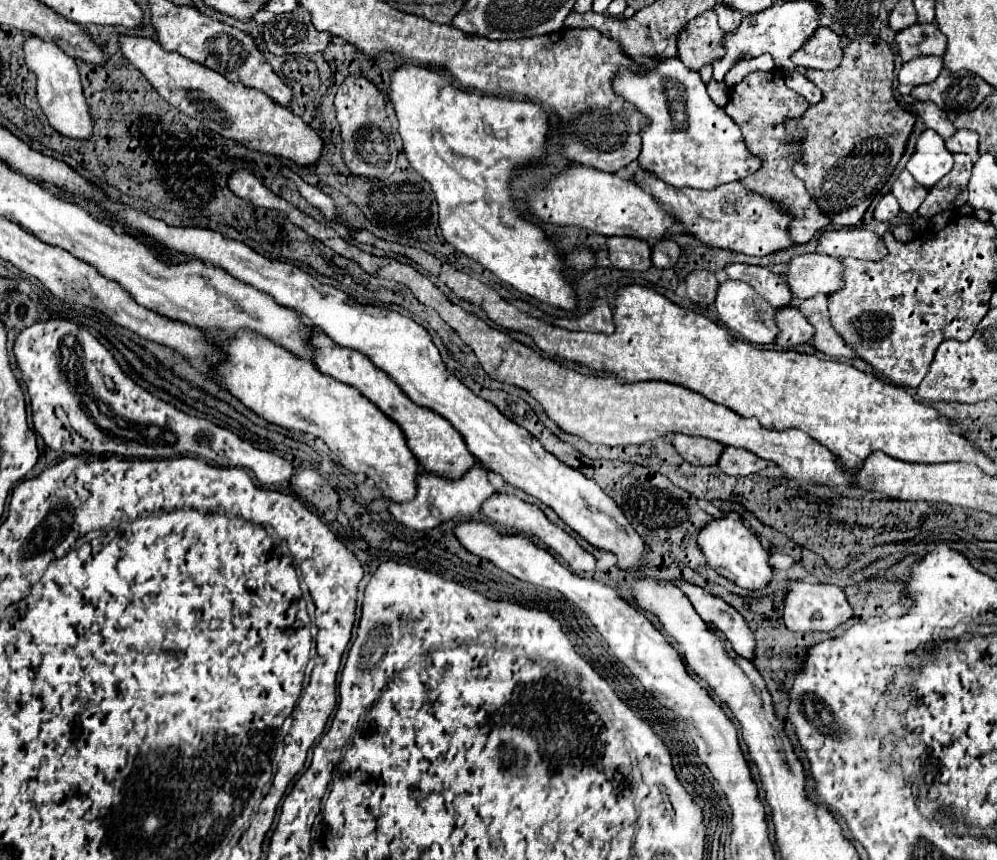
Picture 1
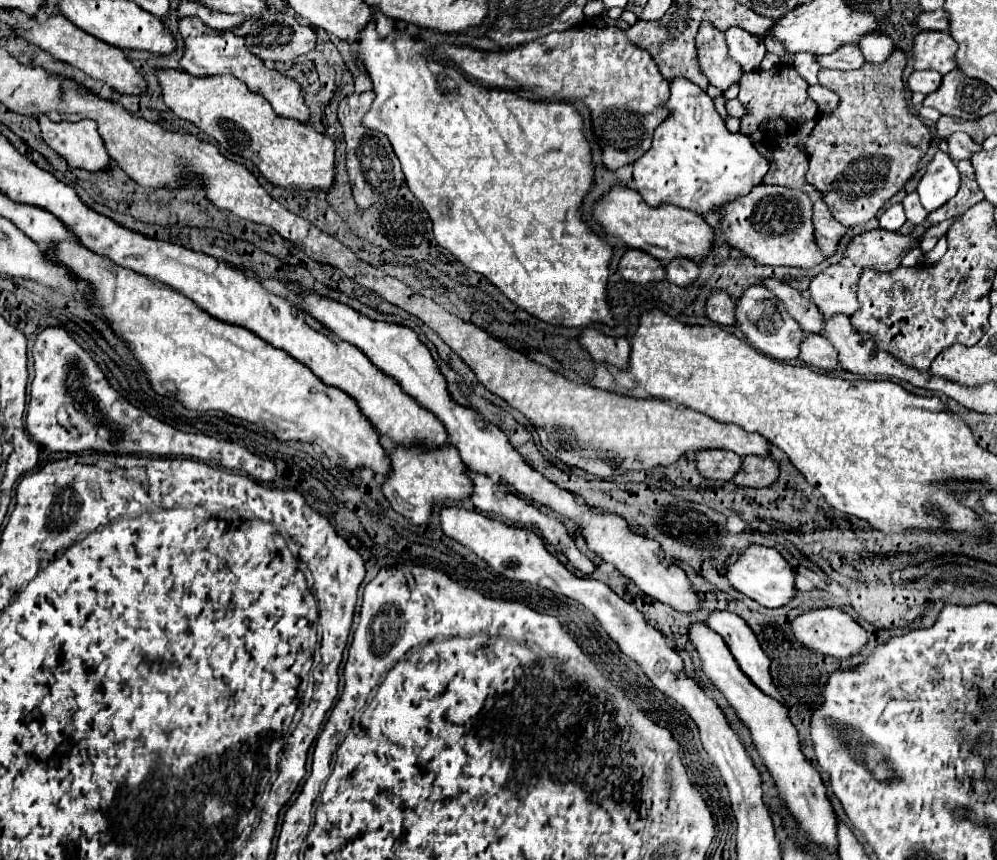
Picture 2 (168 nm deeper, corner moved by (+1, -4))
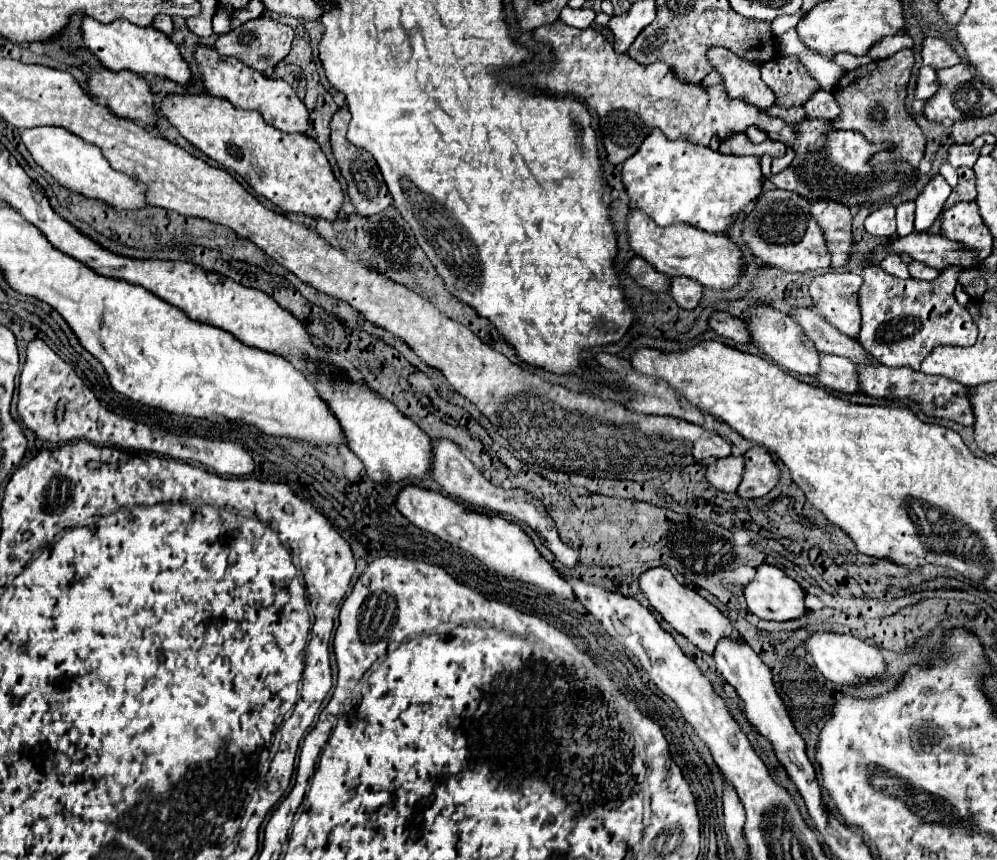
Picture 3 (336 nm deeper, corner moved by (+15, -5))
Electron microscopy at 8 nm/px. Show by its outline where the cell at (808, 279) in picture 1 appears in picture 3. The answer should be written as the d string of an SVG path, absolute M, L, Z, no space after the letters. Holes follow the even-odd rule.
M828 272L810 284L814 310L850 338L858 338L860 332L858 290L862 282L864 278L852 272Z

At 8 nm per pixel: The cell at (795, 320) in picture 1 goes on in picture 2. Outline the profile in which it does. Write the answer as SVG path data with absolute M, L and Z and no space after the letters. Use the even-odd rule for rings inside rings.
M808 333L802 343L800 343L800 353L798 357L808 363L814 365L818 369L838 369L836 363L836 349L830 345L830 341L824 335L816 335L816 333Z

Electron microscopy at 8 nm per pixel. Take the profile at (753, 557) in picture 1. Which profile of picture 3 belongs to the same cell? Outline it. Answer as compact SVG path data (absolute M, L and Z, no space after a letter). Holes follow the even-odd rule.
M770 564L758 568L756 578L746 586L744 594L750 612L762 620L786 622L806 614L806 592L796 580Z

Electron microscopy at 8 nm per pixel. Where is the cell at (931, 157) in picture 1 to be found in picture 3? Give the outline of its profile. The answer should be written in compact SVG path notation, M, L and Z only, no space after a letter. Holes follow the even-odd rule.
M936 176L934 180L928 182L924 192L916 198L916 222L914 222L916 232L926 232L936 222L936 218L944 210L944 202L950 196L950 192L952 188L946 184L942 176Z

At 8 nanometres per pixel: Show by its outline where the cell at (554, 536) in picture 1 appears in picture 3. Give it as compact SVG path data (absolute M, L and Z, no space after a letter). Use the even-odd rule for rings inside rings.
M436 438L432 440L432 464L430 464L430 470L432 470L432 478L440 484L440 488L454 496L454 498L460 498L462 502L468 502L476 508L488 508L496 514L502 514L502 516L508 516L516 522L526 522L540 538L542 542L546 544L546 548L556 556L558 562L562 562L564 566L574 566L576 560L578 560L578 552L572 550L570 546L566 546L558 532L556 532L556 526L554 526L554 520L546 514L544 506L540 504L540 500L536 500L534 496L530 496L526 490L522 488L514 488L514 490L504 490L502 486L494 486L490 480L484 478L484 474L480 470L474 468L474 464L462 454L460 446L448 438Z

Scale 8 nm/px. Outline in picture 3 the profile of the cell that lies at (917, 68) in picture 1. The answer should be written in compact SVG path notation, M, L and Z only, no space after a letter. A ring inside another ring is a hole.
M922 66L920 74L918 74L918 82L916 82L916 98L932 98L938 92L938 78L936 78L936 70L932 66Z

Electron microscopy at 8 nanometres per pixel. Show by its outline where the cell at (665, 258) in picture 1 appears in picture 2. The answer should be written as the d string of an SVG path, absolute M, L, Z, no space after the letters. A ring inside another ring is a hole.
M676 257L666 263L666 279L674 285L688 287L698 277L698 265L686 257Z

